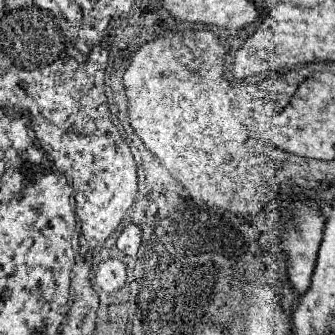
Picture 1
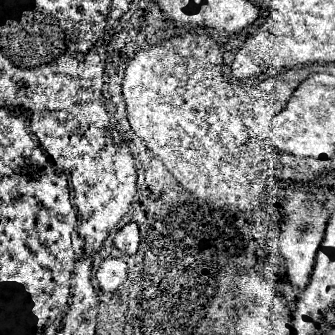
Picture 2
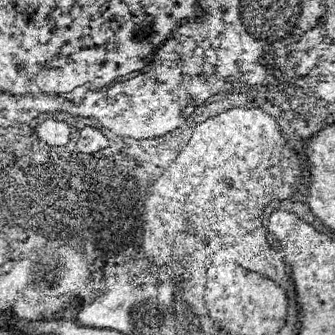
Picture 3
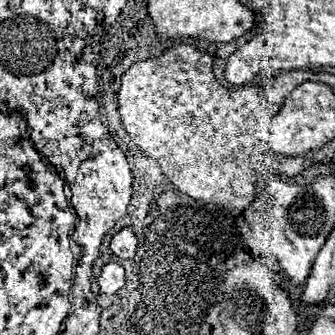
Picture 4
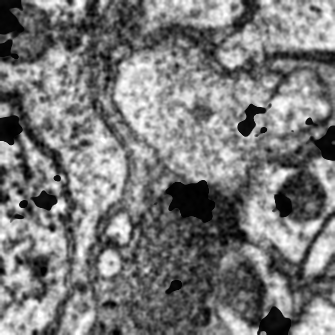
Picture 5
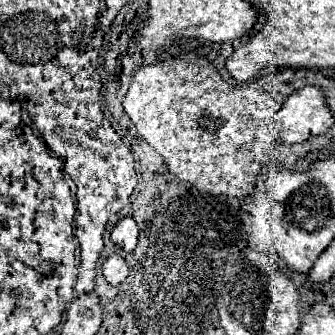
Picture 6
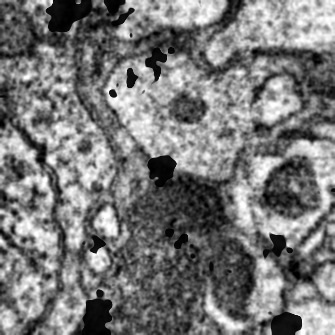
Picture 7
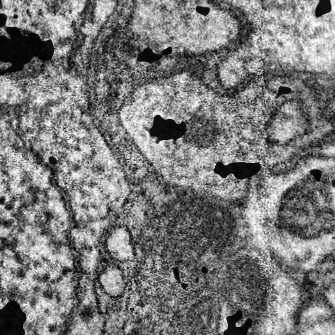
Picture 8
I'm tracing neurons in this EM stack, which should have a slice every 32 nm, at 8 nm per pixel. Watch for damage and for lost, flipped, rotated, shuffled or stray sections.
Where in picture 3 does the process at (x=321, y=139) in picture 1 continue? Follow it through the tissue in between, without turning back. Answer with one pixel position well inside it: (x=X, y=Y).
(x=238, y=302)

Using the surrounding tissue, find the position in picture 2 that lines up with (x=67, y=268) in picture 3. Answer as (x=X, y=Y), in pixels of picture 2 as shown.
(x=248, y=285)

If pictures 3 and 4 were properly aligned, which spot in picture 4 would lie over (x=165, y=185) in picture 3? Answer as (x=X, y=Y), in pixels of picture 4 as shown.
(x=181, y=178)

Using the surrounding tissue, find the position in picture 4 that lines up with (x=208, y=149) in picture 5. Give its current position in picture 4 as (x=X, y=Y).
(x=213, y=164)

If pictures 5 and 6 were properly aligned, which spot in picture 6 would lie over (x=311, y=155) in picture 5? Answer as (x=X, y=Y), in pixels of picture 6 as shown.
(x=319, y=167)

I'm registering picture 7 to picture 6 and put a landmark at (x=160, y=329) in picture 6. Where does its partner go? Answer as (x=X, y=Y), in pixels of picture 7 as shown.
(x=145, y=317)

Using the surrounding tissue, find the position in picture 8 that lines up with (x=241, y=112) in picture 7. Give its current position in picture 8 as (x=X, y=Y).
(x=254, y=134)

